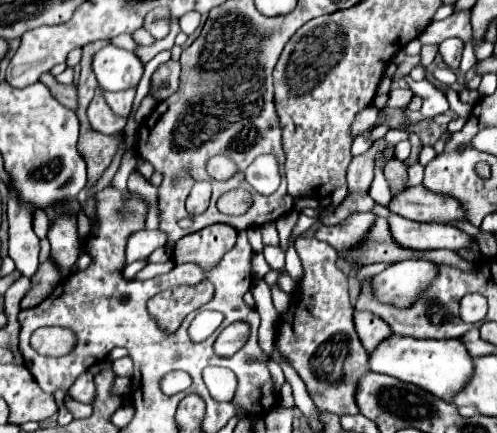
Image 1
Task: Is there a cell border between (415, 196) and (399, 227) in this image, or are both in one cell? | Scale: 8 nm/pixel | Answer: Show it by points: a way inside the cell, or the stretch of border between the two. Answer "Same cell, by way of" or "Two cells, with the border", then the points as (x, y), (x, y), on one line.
Two cells, with the border (392, 214), (401, 215), (402, 217), (409, 219), (410, 221), (437, 221), (440, 223), (449, 224)

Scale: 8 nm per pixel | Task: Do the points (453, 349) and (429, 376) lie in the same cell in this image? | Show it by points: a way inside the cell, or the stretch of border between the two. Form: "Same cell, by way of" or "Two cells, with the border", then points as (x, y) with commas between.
Same cell, by way of (440, 363)

